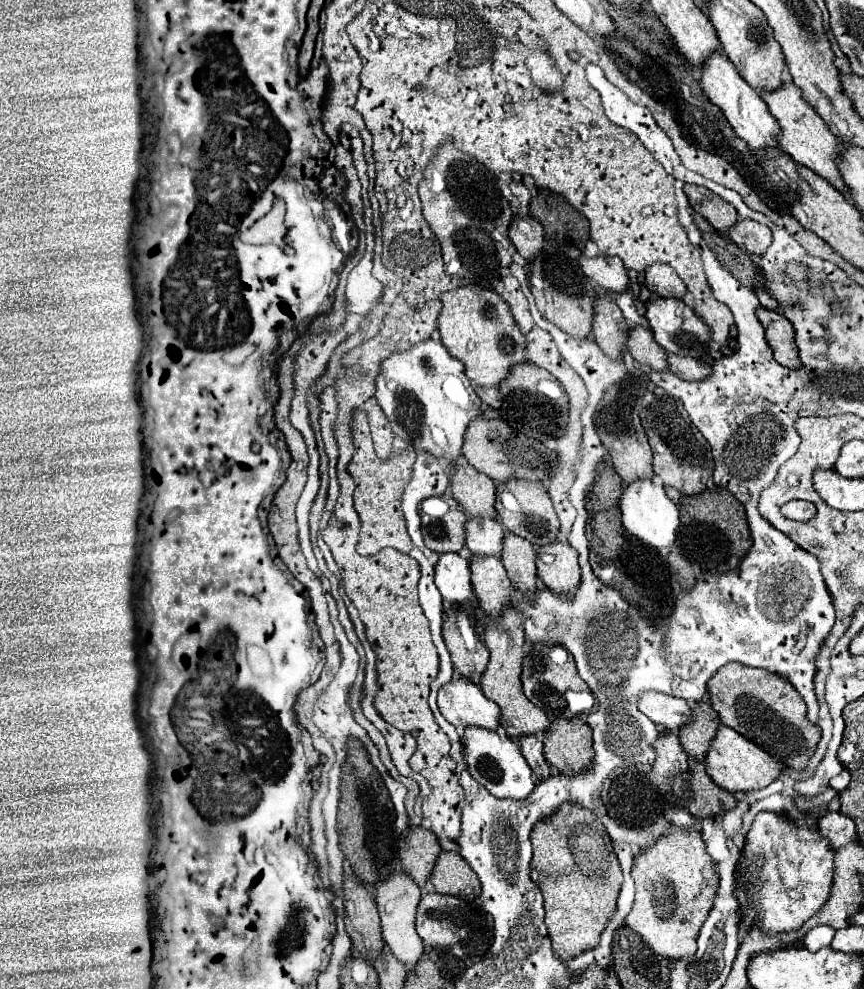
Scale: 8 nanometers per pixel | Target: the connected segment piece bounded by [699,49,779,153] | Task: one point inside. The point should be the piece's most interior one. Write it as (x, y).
(746, 111)

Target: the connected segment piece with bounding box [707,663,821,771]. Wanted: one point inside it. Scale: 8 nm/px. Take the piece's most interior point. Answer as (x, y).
(765, 708)

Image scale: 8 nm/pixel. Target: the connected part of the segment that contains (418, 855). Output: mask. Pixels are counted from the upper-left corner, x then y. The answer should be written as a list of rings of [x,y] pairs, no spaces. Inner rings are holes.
[[[415,825],[399,837],[399,859],[403,871],[409,873],[419,887],[427,883],[439,853],[441,847],[437,843],[437,835],[431,829]]]

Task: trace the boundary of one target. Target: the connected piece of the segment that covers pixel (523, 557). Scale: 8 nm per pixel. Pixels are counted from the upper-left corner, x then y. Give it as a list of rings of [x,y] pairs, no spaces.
[[[507,533],[503,537],[501,561],[507,569],[511,583],[523,593],[527,593],[527,597],[533,597],[537,591],[535,555],[537,555],[535,545],[527,543],[523,537],[517,537],[513,533]]]

